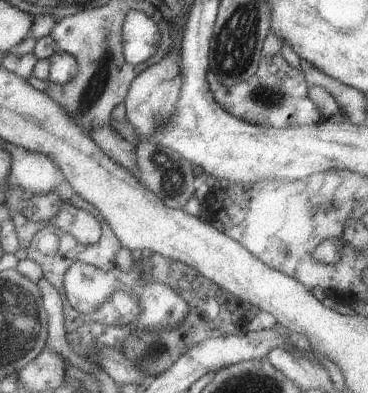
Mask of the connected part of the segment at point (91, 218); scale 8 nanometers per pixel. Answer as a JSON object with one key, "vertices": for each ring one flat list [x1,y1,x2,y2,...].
{"vertices":[[91,212,61,213,52,219,51,224,55,224,61,231,73,235,82,244,94,244,102,236,99,222]]}

